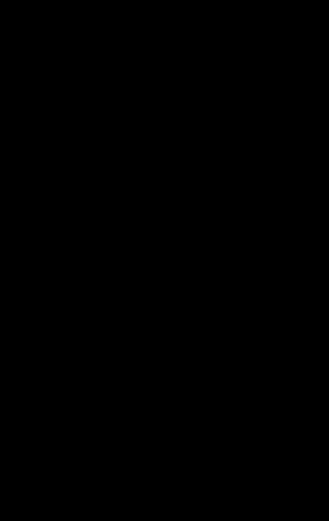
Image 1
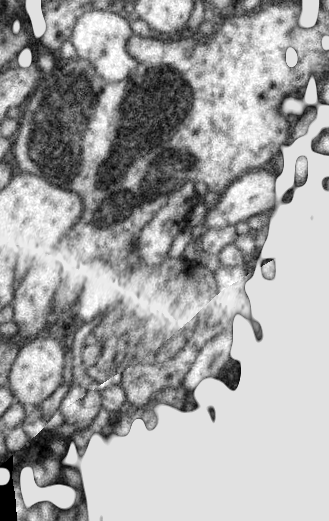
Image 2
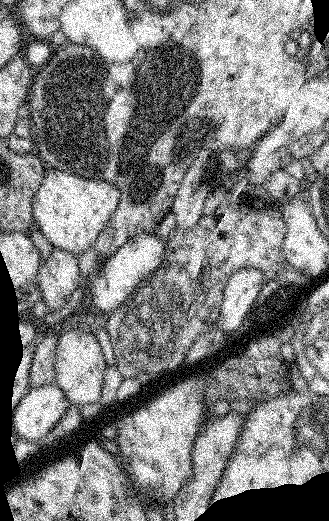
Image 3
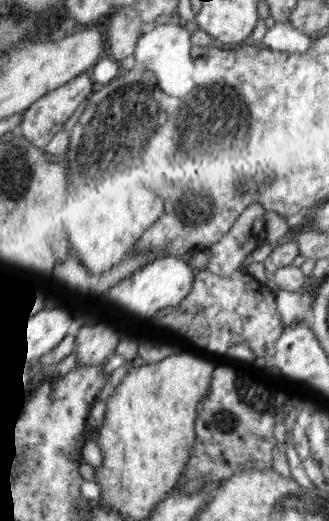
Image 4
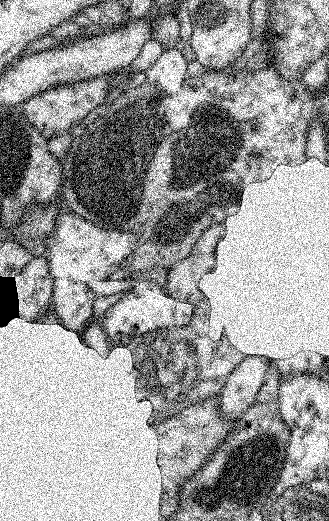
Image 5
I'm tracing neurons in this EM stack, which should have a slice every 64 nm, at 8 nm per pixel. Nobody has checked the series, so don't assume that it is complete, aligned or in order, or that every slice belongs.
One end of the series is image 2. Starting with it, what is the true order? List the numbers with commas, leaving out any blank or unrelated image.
2, 3, 4, 5

